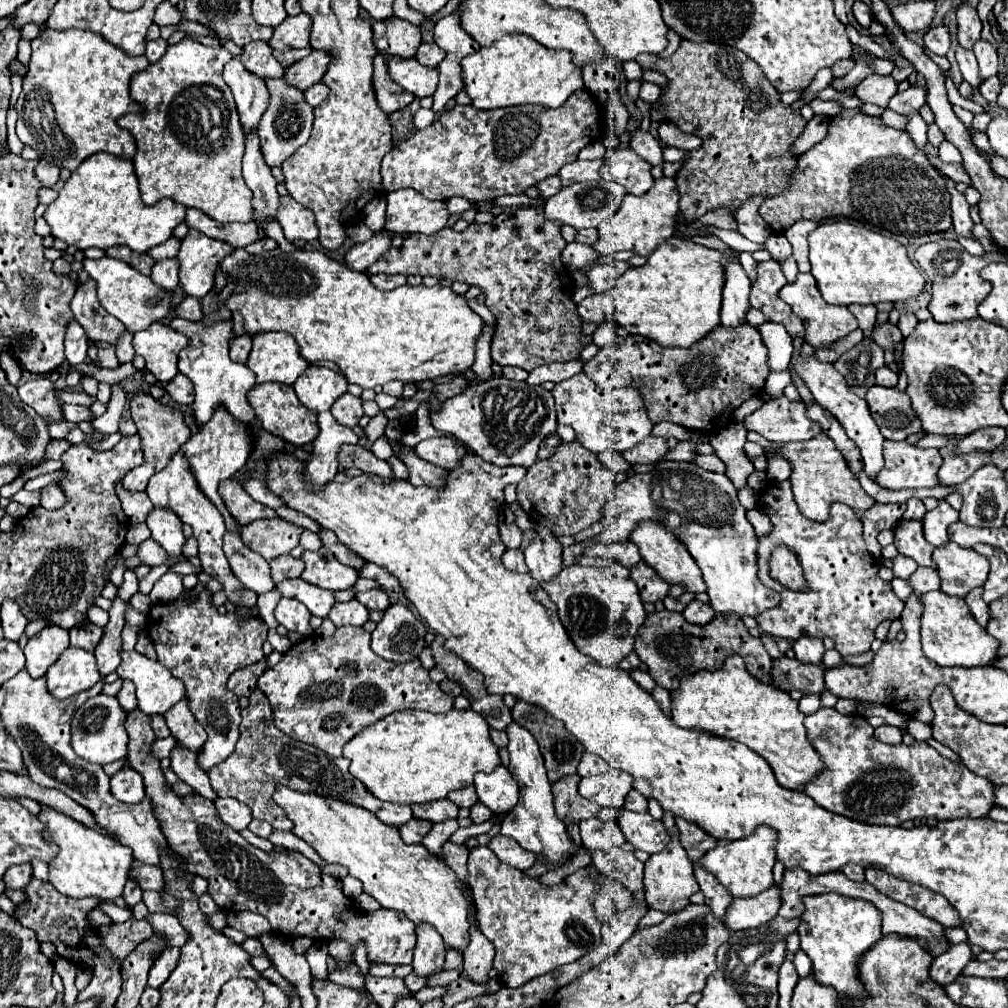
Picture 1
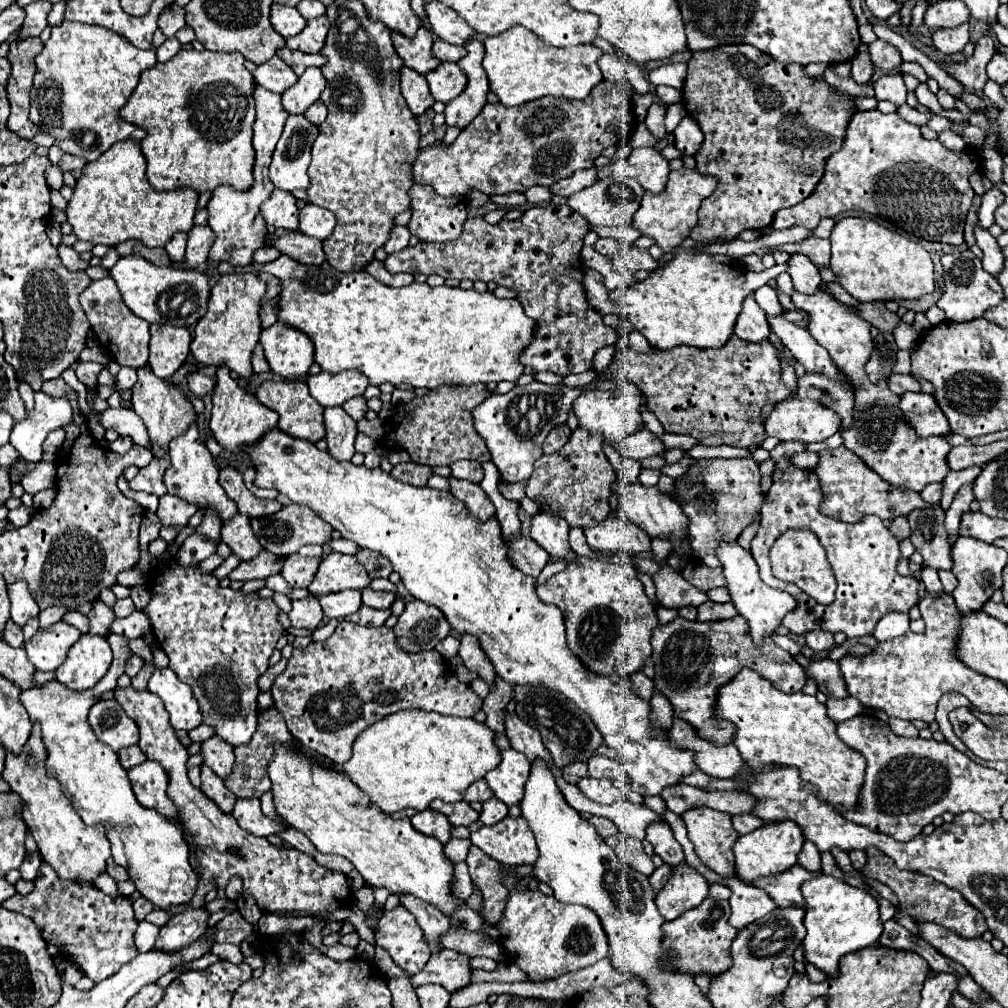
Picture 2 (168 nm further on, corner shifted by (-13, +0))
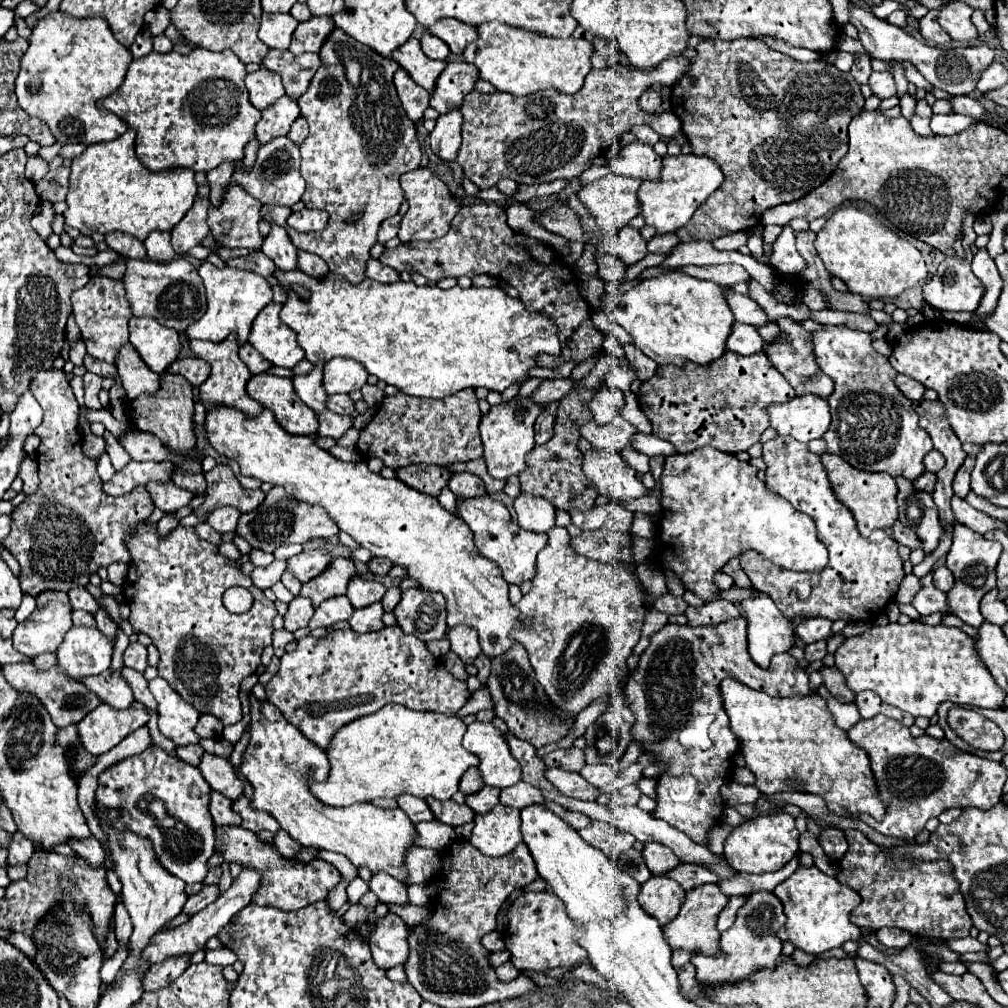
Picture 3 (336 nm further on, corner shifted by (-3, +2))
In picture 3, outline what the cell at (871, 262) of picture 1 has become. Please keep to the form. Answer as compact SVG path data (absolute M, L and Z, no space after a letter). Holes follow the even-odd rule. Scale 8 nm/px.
M852 205L838 209L818 231L816 251L826 269L846 283L848 291L870 299L896 297L902 291L924 283L928 277L926 263L912 243Z

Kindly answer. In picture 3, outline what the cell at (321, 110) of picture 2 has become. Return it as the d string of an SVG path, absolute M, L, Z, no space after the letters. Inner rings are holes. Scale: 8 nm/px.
M300 115L294 123L292 123L292 127L290 127L290 131L288 131L288 137L294 141L294 143L302 143L304 139L306 139L306 135L308 135L308 125L306 125L306 119Z

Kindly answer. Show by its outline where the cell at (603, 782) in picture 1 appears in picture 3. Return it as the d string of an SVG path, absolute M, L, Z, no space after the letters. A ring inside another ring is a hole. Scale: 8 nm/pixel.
M546 769L546 779L552 781L552 785L558 787L568 797L576 797L576 799L598 799L600 797L600 789L594 789L594 785L582 779L580 773L572 773L564 769Z

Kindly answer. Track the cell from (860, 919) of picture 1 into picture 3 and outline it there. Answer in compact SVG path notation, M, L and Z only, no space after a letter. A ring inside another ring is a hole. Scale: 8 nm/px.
M798 867L792 877L774 889L774 895L782 901L788 917L786 925L778 931L778 937L792 943L796 949L820 955L828 949L842 947L842 943L850 939L856 941L862 935L862 929L850 921L850 913L862 903L860 895L838 879L822 873L818 867Z

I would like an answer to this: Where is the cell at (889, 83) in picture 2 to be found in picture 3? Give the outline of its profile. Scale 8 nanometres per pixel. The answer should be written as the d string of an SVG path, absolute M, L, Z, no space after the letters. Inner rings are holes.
M872 73L870 75L870 81L868 81L872 93L880 99L886 99L886 97L894 97L896 95L896 85L894 85L894 79L890 73Z

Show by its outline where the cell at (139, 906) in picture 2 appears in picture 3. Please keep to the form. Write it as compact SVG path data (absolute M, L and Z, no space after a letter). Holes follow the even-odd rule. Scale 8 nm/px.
M118 903L116 911L114 911L114 929L116 929L116 939L128 941L128 937L132 933L132 921L130 921L130 915L126 913L126 907L122 903Z

